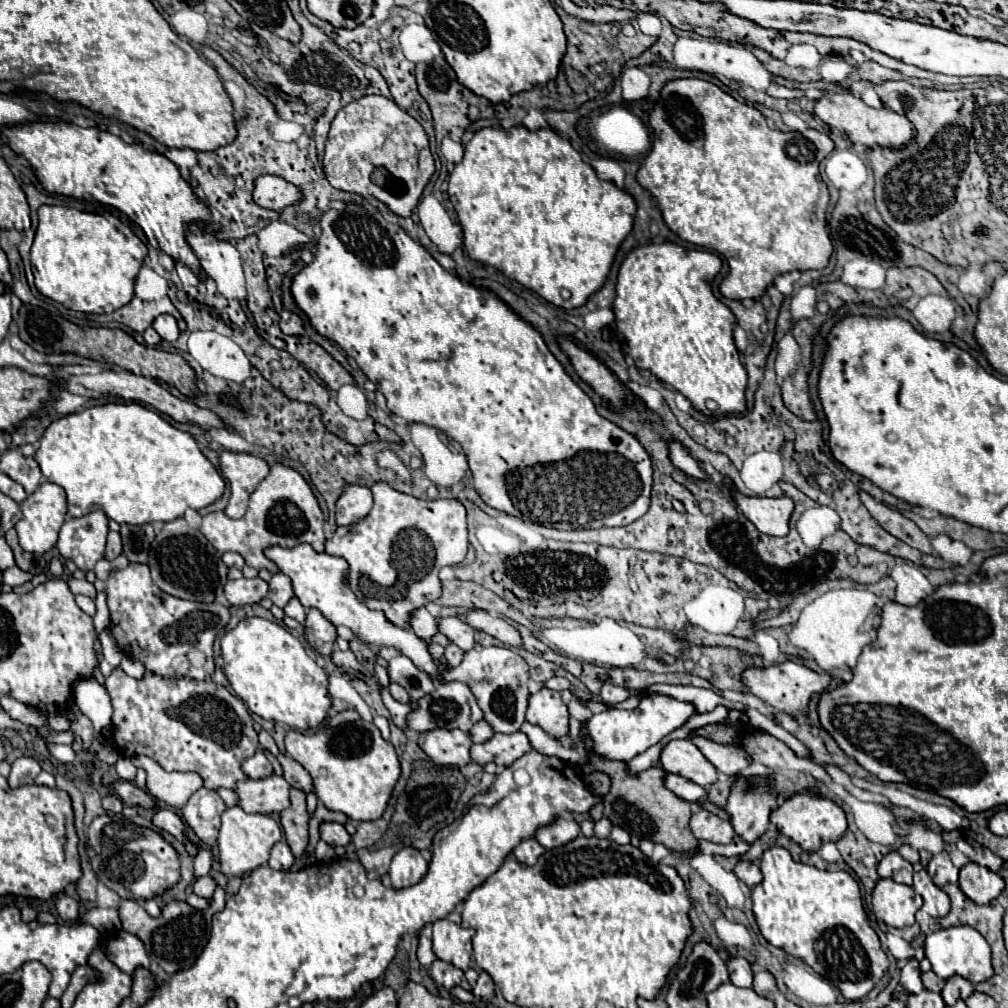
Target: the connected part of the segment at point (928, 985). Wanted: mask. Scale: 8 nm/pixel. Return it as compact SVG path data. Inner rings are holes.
M927 971L927 973L923 973L923 985L925 985L925 989L939 993L939 991L943 989L945 981L943 981L943 979L939 979L933 971Z

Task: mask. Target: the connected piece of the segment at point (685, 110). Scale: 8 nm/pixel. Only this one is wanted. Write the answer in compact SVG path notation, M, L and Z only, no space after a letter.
M673 79L667 81L661 89L661 95L653 107L653 111L649 113L649 125L653 127L653 147L649 151L649 155L645 157L643 165L637 171L637 183L647 189L661 213L663 213L663 221L667 215L667 227L679 235L681 239L695 243L699 247L707 247L715 253L719 253L721 257L727 259L729 263L729 273L723 279L723 283L719 285L721 295L729 297L729 299L757 299L765 293L767 285L771 285L775 281L777 275L787 273L787 271L805 271L805 269L823 269L829 263L829 257L833 253L833 245L827 233L827 221L825 221L825 211L829 205L829 191L827 185L823 183L821 175L819 175L819 161L825 159L833 149L833 141L829 139L829 135L819 133L815 129L805 129L805 131L789 131L789 133L781 133L777 129L769 129L765 117L751 105L747 103L739 103L737 99L733 99L729 93L721 91L715 83L711 81L703 81L703 79Z

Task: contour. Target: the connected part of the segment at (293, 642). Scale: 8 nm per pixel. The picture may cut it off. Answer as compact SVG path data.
M261 617L243 619L235 629L225 633L225 637L221 639L221 651L225 661L223 671L235 695L249 707L251 713L263 719L287 723L291 729L301 729L301 731L315 729L325 721L331 709L331 695L327 691L327 685L329 685L327 673L307 655L303 643L297 637L293 637L283 625L269 619L261 619Z

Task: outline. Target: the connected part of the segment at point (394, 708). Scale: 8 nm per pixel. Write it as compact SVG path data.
M379 687L379 691L381 691L381 697L383 697L383 703L385 703L385 707L387 707L387 709L389 709L389 713L391 713L391 719L393 719L393 723L395 723L397 727L405 729L405 717L407 717L407 713L409 713L411 709L415 709L415 705L411 705L411 703L403 705L403 703L395 701L395 699L391 697L391 693L389 693L387 689L383 689L383 687Z

